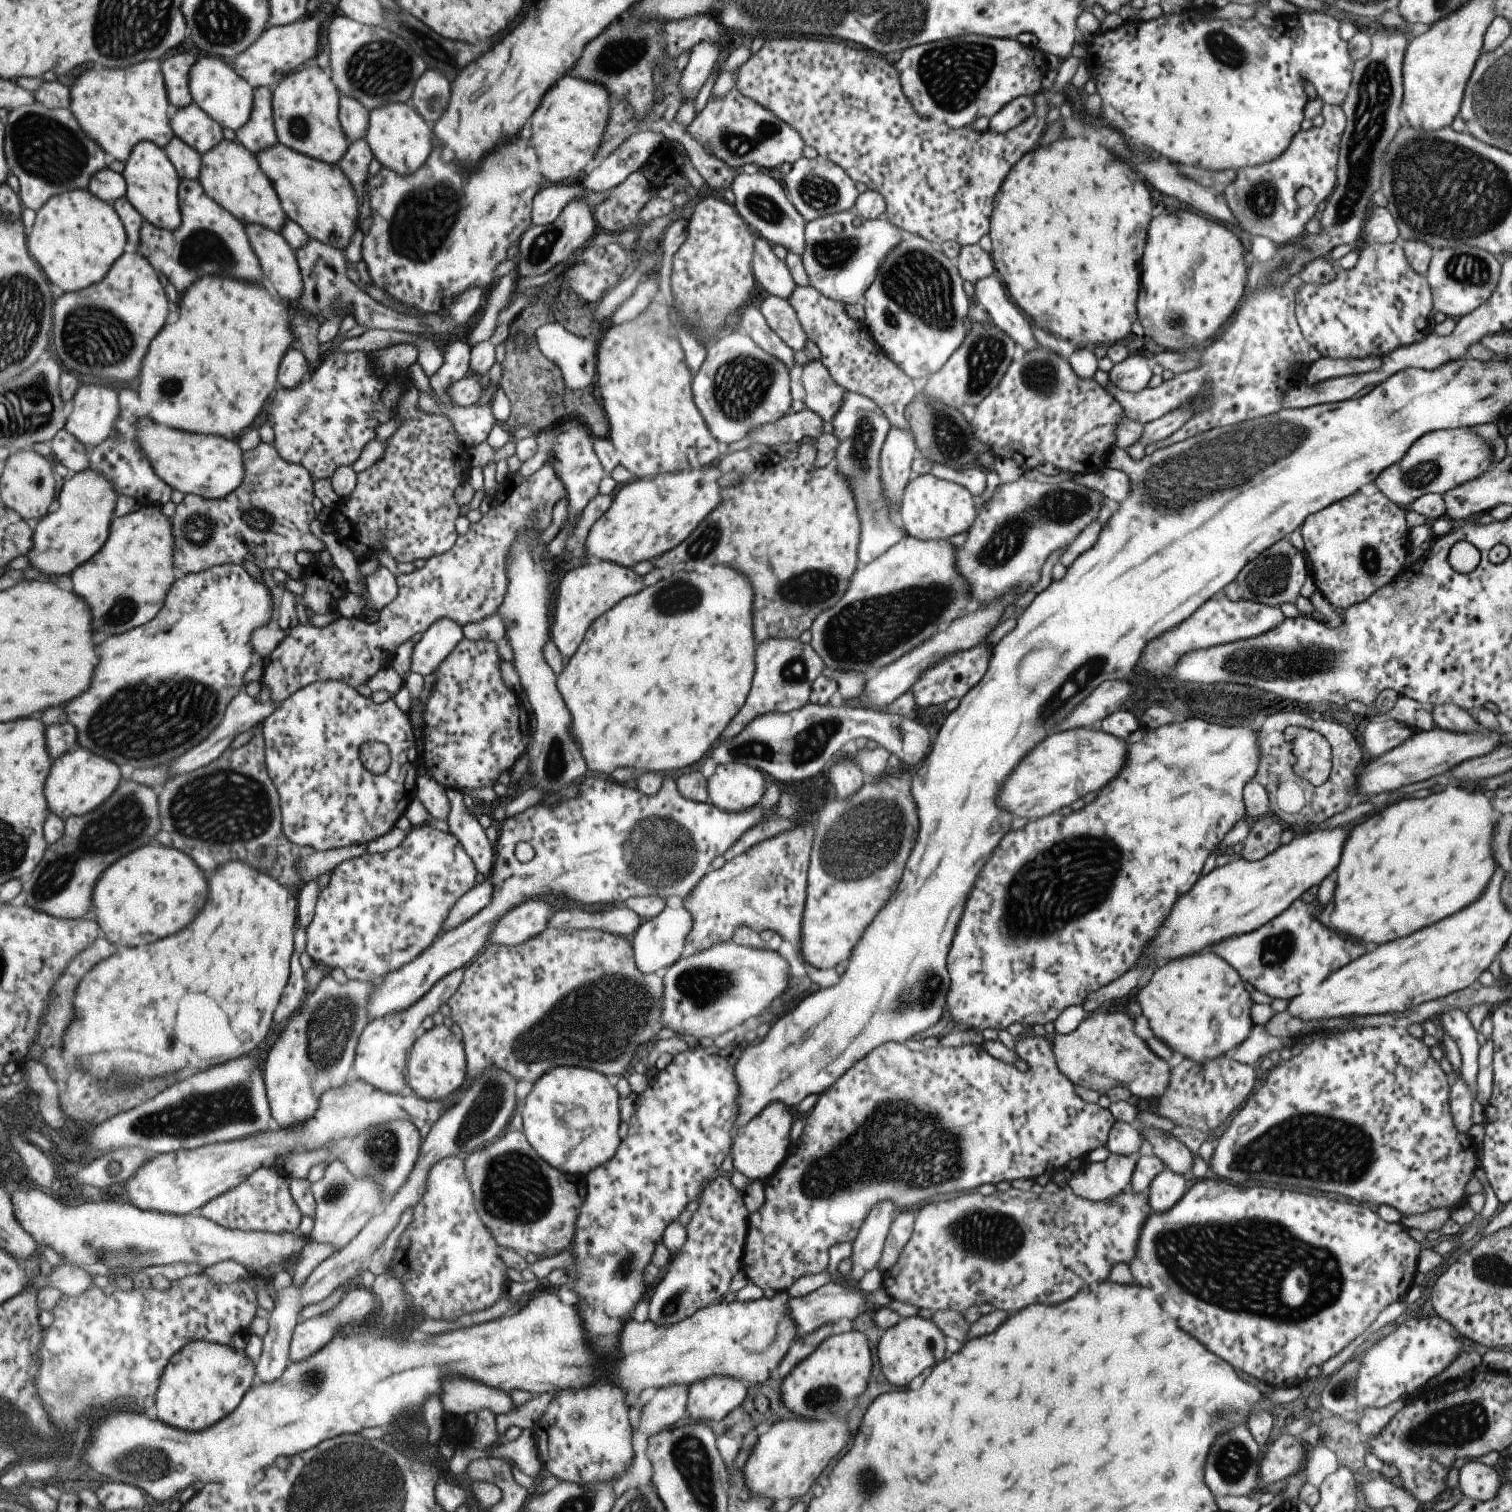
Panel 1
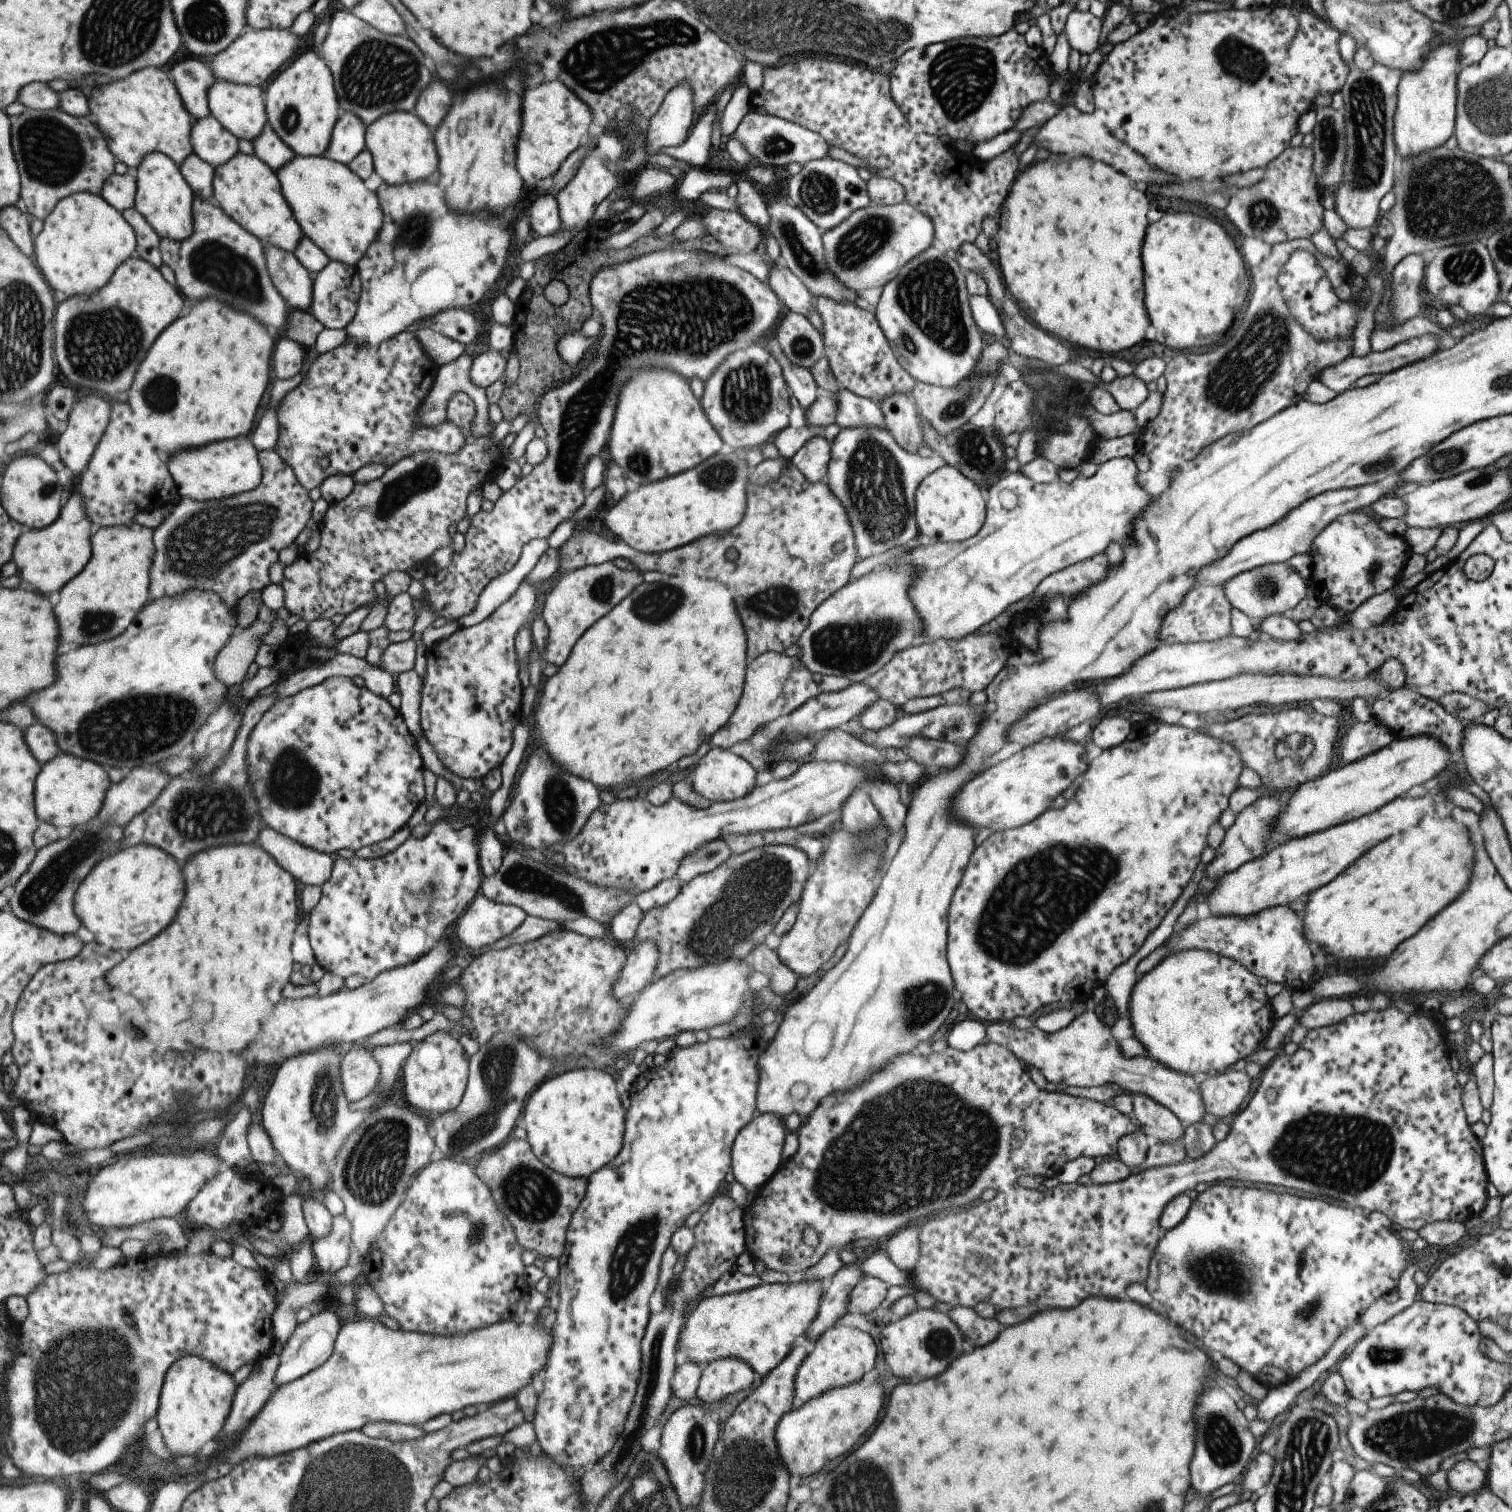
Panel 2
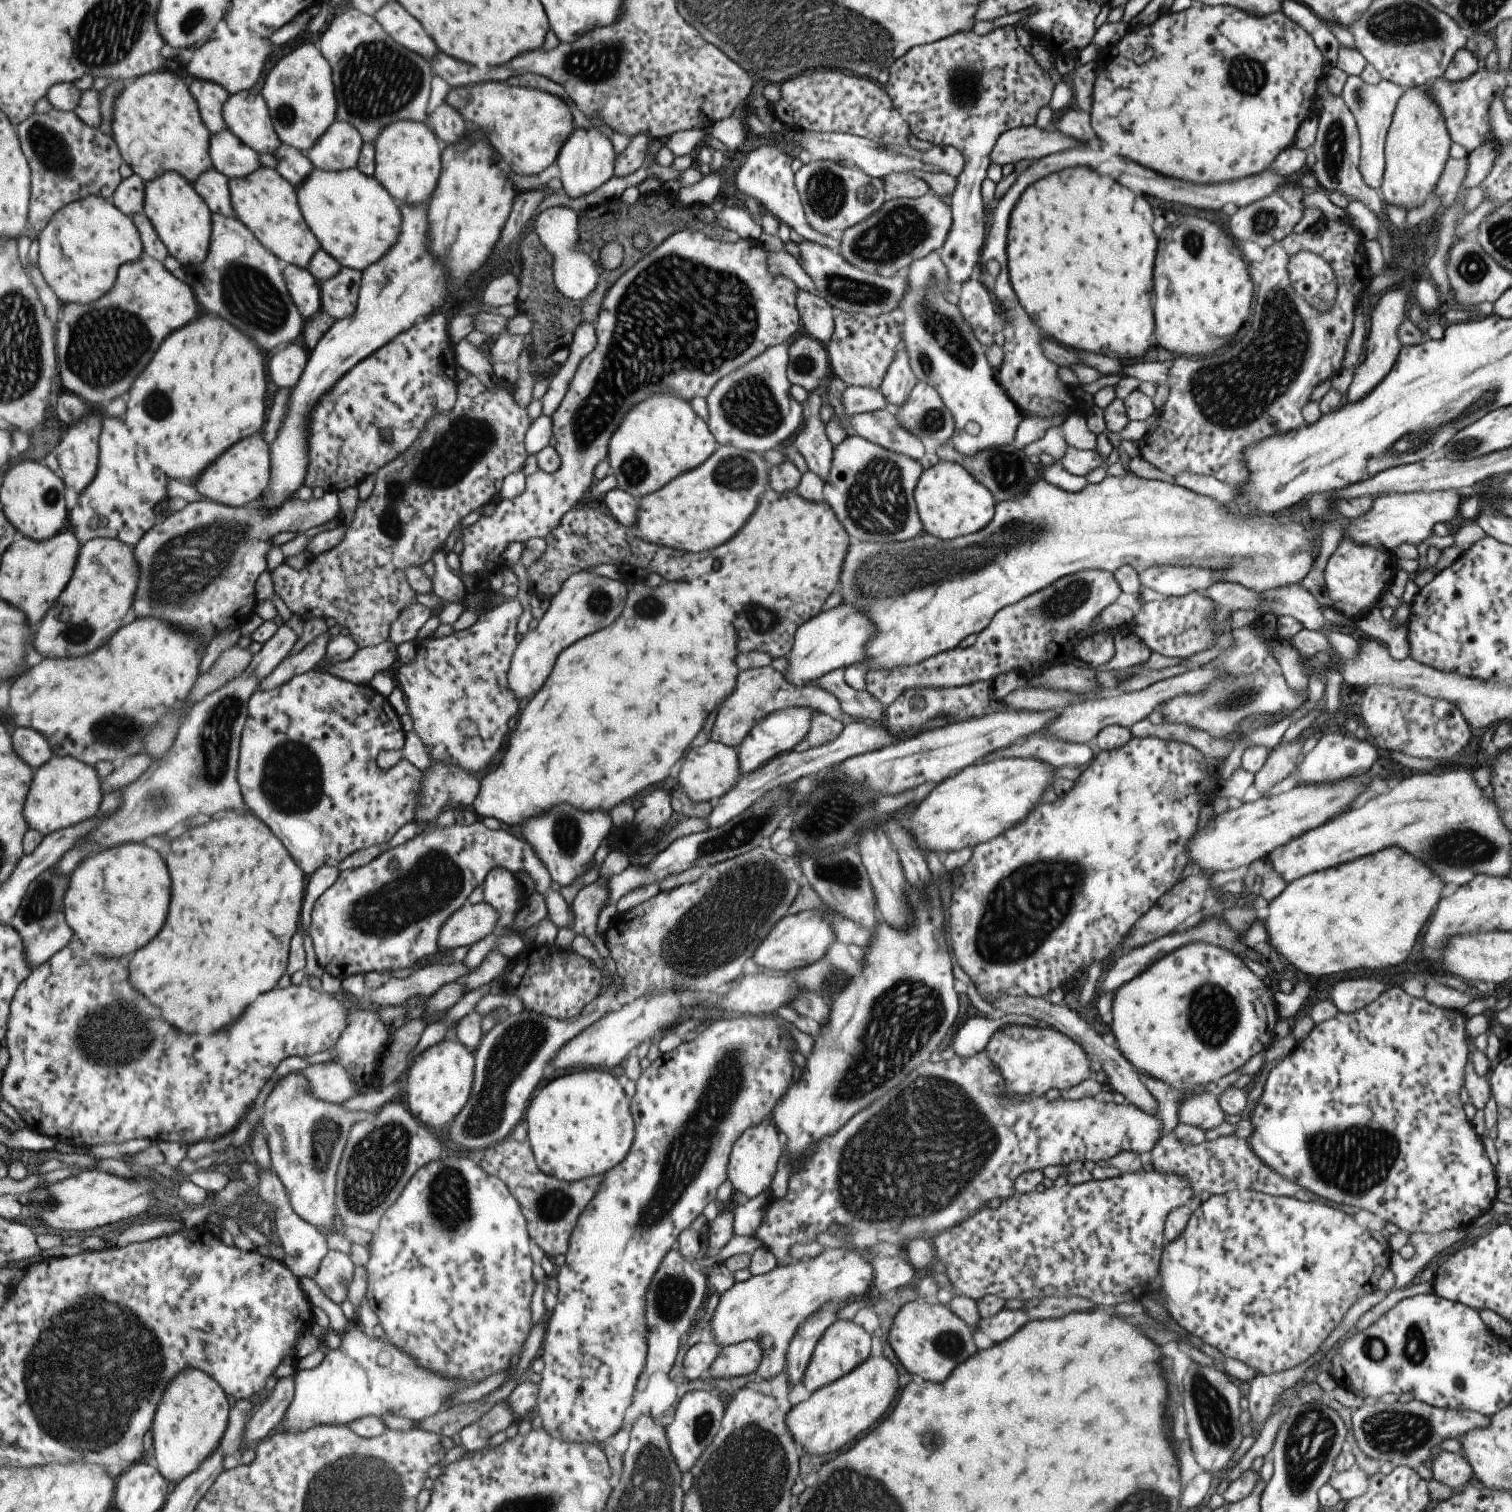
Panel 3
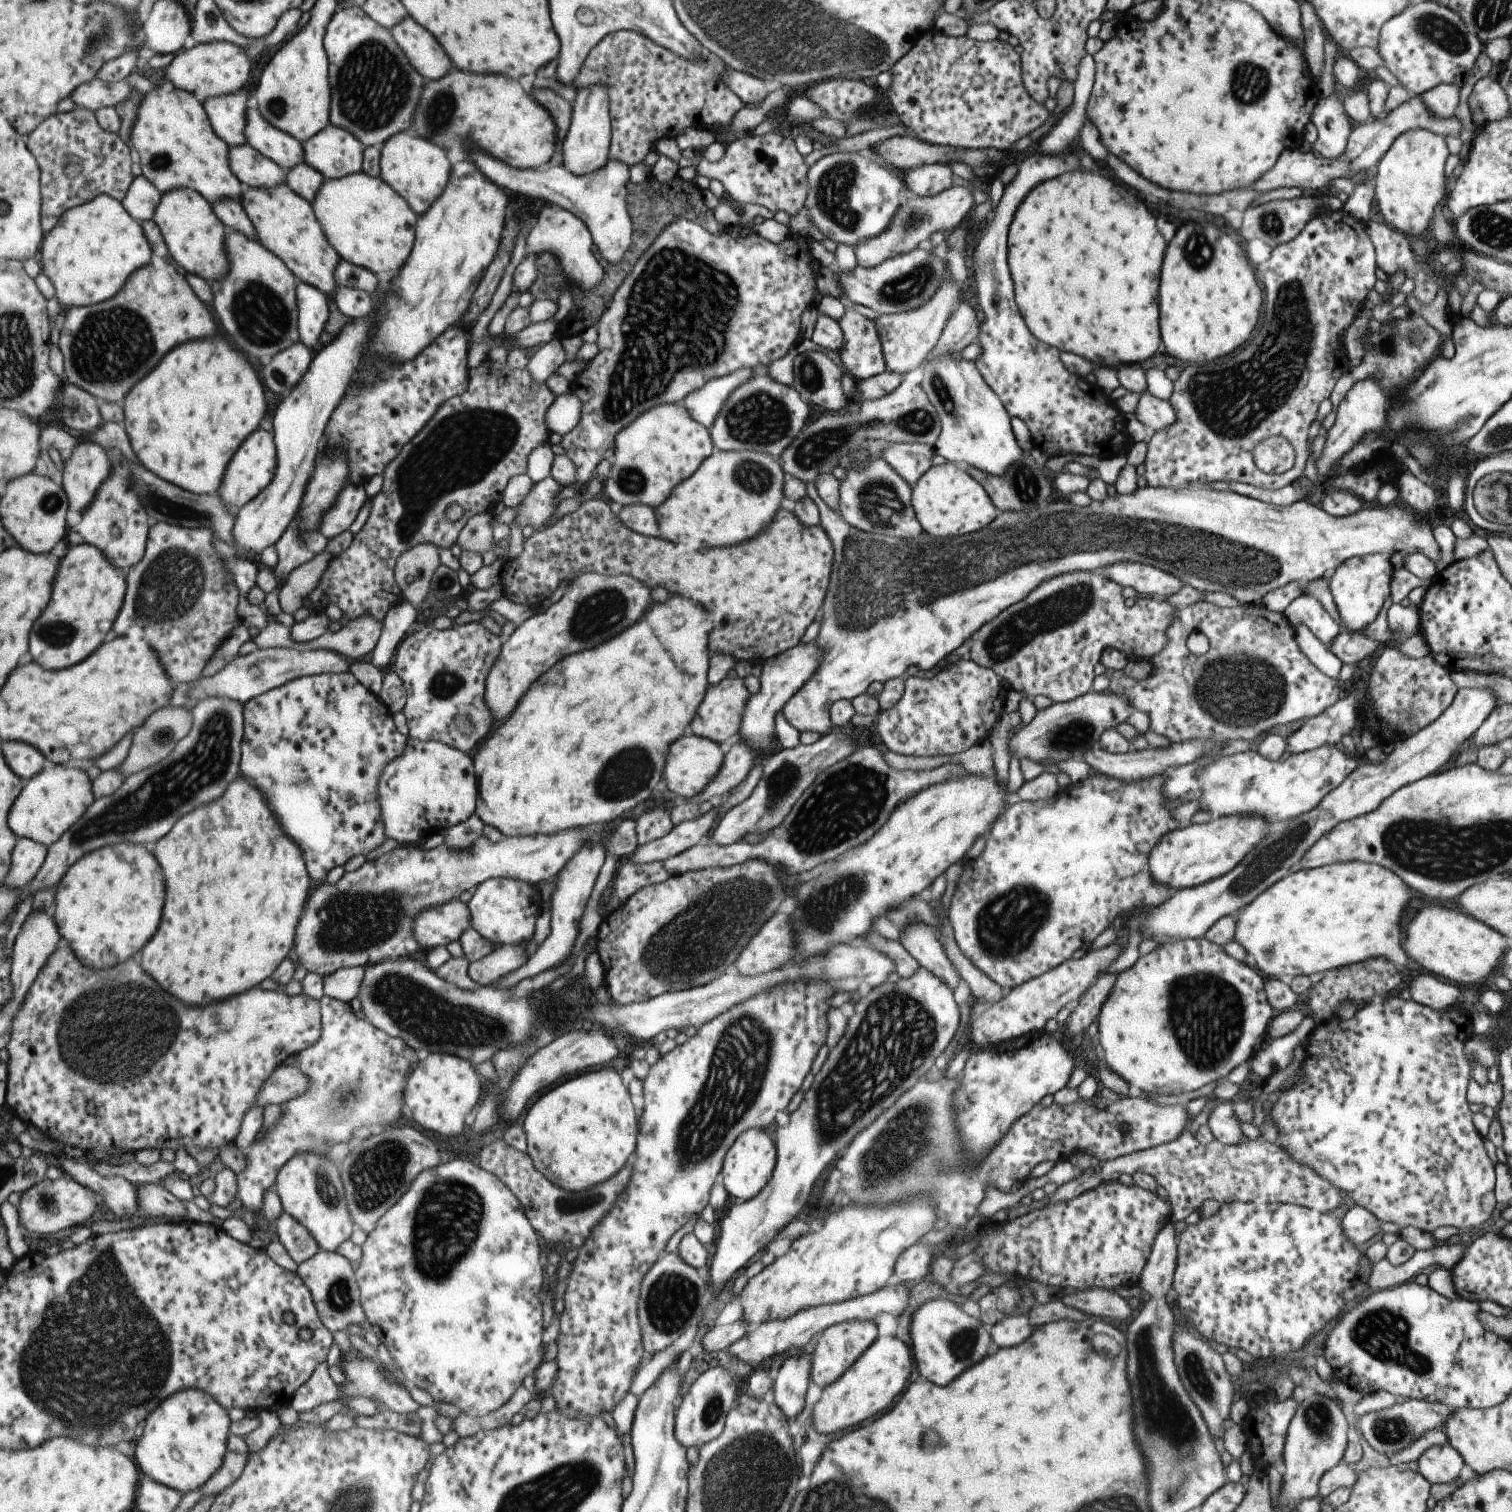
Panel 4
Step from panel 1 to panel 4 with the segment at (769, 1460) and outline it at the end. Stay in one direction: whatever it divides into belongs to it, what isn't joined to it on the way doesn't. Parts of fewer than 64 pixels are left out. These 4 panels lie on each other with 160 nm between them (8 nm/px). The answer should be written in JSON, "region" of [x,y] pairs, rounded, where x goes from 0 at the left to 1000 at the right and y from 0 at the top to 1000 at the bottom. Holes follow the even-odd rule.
{"region":[[[592,884],[580,884],[573,893],[553,913],[543,919],[542,926],[536,931],[536,942],[539,947],[542,948],[551,948],[556,947],[559,944],[567,943],[568,940],[572,940],[577,938],[579,935],[588,931],[592,926],[592,923],[596,922],[599,918],[599,914],[603,907],[603,897],[601,890]]]}

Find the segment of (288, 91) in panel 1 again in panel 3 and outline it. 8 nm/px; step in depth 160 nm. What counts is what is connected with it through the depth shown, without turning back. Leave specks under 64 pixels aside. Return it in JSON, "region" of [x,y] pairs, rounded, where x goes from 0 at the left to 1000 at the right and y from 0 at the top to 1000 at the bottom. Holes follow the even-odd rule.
{"region":[[[200,29],[185,40],[176,51],[173,63],[179,71],[179,77],[181,79],[183,89],[188,97],[204,101],[223,79],[223,62],[222,62],[221,46],[219,42],[216,41],[216,36],[211,32],[210,29]]]}

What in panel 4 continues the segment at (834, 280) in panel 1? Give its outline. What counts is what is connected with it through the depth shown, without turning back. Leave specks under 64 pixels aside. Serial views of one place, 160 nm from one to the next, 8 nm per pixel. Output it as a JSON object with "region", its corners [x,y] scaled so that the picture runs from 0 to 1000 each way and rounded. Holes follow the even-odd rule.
{"region":[[[633,122],[629,123],[615,130],[607,130],[599,128],[596,135],[591,139],[589,144],[589,149],[586,151],[573,158],[568,158],[564,163],[567,175],[578,177],[581,173],[591,171],[592,169],[603,167],[610,162],[613,162],[614,156],[617,153],[626,155],[631,151],[636,145],[644,138],[644,134],[640,124]]]}

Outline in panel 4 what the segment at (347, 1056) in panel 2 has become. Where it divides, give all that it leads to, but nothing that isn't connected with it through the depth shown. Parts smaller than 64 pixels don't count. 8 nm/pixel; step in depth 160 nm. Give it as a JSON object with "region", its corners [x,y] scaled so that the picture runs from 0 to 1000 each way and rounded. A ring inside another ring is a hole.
{"region":[[[187,704],[177,714],[170,730],[187,731],[200,725],[206,717],[206,713],[204,710],[200,710],[198,706],[189,706]]]}

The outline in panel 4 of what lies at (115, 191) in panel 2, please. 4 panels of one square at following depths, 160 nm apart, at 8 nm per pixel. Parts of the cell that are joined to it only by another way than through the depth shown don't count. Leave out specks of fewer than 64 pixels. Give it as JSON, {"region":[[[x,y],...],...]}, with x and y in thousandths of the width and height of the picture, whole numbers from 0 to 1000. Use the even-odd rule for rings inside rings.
{"region":[[[92,116],[81,132],[81,136],[93,147],[102,144],[102,140],[106,134],[107,127],[96,118]]]}

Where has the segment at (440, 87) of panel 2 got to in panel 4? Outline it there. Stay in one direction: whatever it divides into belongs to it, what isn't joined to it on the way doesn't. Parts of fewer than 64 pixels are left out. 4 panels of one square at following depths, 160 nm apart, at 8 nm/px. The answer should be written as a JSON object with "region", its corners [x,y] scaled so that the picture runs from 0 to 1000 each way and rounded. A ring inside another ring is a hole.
{"region":[[[310,99],[312,107],[319,114],[326,122],[345,128],[350,132],[360,132],[362,135],[370,136],[378,140],[390,153],[392,163],[401,174],[407,175],[417,161],[417,149],[414,140],[414,122],[417,119],[417,110],[413,107],[403,105],[396,112],[385,117],[378,116],[372,109],[359,110],[354,112],[341,112],[318,99]]]}

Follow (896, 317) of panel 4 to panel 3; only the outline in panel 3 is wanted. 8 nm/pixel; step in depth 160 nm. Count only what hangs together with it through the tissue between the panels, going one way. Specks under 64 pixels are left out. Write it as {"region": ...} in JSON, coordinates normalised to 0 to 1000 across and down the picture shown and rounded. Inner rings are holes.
{"region":[[[669,17],[658,18],[650,24],[645,23],[643,21],[632,22],[618,28],[604,30],[593,38],[587,45],[585,60],[592,73],[599,79],[602,88],[606,93],[613,93],[617,96],[629,96],[638,103],[638,110],[634,116],[632,116],[632,122],[628,131],[630,146],[621,165],[622,172],[626,176],[626,183],[630,190],[630,196],[632,196],[636,187],[646,179],[651,159],[650,148],[653,143],[649,134],[648,122],[652,117],[655,98],[663,87],[683,83],[687,71],[693,69],[696,57],[693,48],[688,46],[674,29]],[[595,226],[595,229],[592,233],[590,240],[587,243],[581,257],[581,259],[584,261],[589,271],[594,271],[599,266],[606,252],[599,237],[598,229]]]}

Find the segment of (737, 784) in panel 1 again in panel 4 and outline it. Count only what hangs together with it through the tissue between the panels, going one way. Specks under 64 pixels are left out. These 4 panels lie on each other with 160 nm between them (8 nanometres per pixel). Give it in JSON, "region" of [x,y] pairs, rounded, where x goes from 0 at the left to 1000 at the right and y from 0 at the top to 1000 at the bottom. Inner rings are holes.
{"region":[[[450,487],[442,493],[438,512],[440,521],[453,528],[458,528],[467,521],[475,511],[478,504],[479,499],[476,495],[476,492],[471,489],[462,487]]]}

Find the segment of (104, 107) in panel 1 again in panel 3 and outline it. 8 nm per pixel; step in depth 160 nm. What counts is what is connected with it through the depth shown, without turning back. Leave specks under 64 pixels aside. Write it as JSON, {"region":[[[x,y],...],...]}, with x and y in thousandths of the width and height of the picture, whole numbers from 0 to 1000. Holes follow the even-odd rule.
{"region":[[[102,47],[83,54],[83,58],[75,66],[74,89],[77,91],[82,107],[89,114],[93,116],[96,121],[115,113],[129,122],[137,112],[142,111],[141,105],[139,104],[141,89],[134,79],[131,66],[126,61],[124,52],[120,52],[114,48]]]}

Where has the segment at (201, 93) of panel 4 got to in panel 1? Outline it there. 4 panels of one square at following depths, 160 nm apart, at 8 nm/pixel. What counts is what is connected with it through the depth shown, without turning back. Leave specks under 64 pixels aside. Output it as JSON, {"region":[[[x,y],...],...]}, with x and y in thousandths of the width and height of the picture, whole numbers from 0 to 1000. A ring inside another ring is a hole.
{"region":[[[206,9],[194,16],[179,17],[166,32],[153,40],[153,42],[167,58],[177,57],[181,59],[190,50],[203,44],[204,40],[210,37],[212,16],[214,15]]]}

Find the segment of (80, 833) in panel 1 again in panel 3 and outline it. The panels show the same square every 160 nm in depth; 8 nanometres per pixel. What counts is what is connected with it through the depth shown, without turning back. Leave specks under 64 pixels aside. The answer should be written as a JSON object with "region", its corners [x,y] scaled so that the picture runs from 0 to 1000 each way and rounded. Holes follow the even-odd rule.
{"region":[[[34,573],[21,583],[8,608],[8,612],[15,618],[21,642],[30,638],[50,621],[49,615],[44,608],[42,599],[47,579],[40,579],[36,577]]]}

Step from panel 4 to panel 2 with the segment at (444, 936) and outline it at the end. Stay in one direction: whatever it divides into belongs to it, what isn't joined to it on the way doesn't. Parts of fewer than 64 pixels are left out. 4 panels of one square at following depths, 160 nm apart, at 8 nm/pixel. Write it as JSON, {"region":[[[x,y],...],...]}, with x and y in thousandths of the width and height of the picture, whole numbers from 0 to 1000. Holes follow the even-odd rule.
{"region":[[[317,591],[297,616],[305,624],[312,628],[317,628],[338,618],[348,606],[345,601],[325,597]]]}

